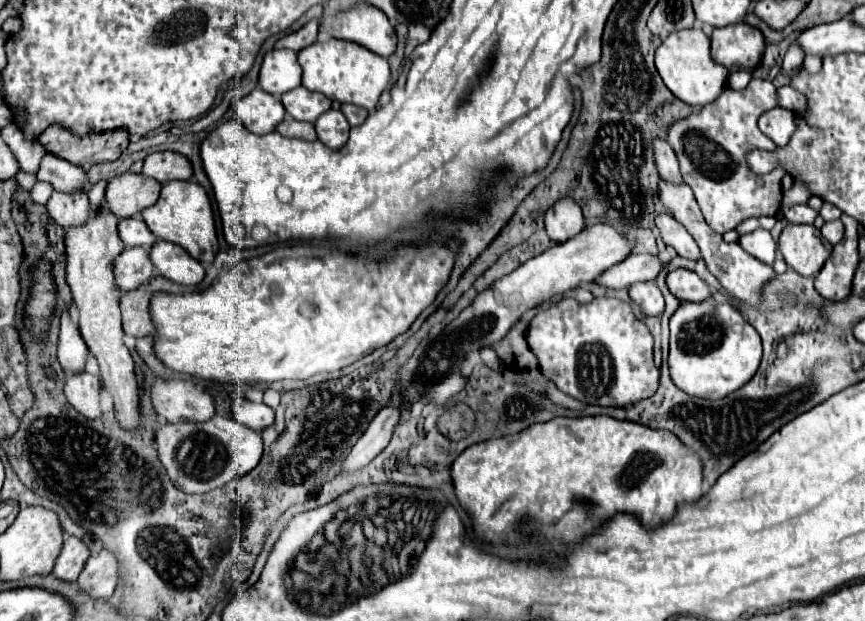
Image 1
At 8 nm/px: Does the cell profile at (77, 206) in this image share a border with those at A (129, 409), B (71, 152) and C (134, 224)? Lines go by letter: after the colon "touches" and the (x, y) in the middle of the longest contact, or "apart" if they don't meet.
A: touches (82, 224)
B: apart
C: apart

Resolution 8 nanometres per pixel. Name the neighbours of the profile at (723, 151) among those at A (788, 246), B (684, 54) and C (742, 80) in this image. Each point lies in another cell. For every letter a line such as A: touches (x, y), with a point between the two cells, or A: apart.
A: apart
B: touches (712, 100)
C: touches (740, 89)

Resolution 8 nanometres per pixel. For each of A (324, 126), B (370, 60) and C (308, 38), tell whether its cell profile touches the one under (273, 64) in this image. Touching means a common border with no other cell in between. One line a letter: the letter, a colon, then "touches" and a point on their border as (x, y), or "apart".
A: apart
B: touches (301, 68)
C: touches (287, 48)

